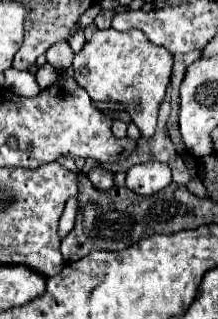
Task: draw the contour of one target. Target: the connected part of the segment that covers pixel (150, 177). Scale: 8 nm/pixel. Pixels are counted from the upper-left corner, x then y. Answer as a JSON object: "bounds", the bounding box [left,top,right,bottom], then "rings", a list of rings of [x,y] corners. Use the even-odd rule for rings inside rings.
{"bounds":[125,161,171,195],"rings":[[[149,161],[127,171],[125,185],[137,195],[153,195],[171,183],[171,169],[165,163]]]}

